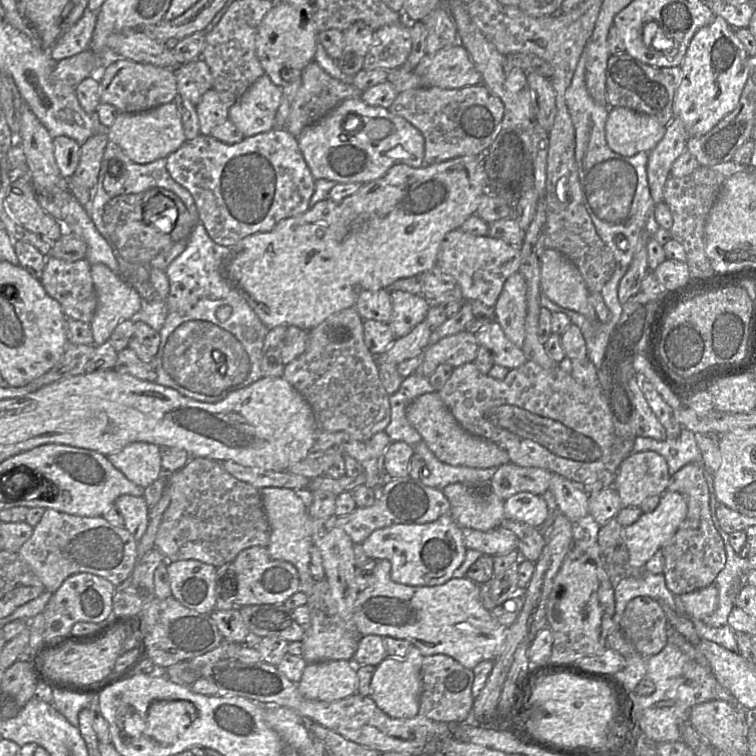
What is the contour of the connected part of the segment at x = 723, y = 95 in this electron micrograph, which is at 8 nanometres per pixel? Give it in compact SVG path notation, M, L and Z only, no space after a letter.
M720 16L694 35L679 66L682 81L673 101L674 118L682 120L689 139L706 134L735 109L748 78L748 58L735 29Z

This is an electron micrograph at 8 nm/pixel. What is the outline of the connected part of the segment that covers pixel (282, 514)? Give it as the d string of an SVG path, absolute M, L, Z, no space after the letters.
M266 487L260 489L260 493L264 512L270 526L268 553L275 560L291 563L298 572L300 580L299 592L304 592L306 595L310 594L310 590L316 581L309 570L310 549L314 544L308 508L297 493L289 488Z

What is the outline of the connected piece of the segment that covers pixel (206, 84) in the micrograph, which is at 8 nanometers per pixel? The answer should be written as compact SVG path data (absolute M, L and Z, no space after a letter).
M202 58L178 65L174 75L178 93L194 105L207 90L213 89L210 70Z

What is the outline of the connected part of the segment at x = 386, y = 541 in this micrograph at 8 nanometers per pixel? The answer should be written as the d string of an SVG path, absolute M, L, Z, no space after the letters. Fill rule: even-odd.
M451 513L425 524L395 524L372 532L362 543L372 560L388 560L391 580L406 586L438 586L453 578L465 559L467 548L462 528Z

